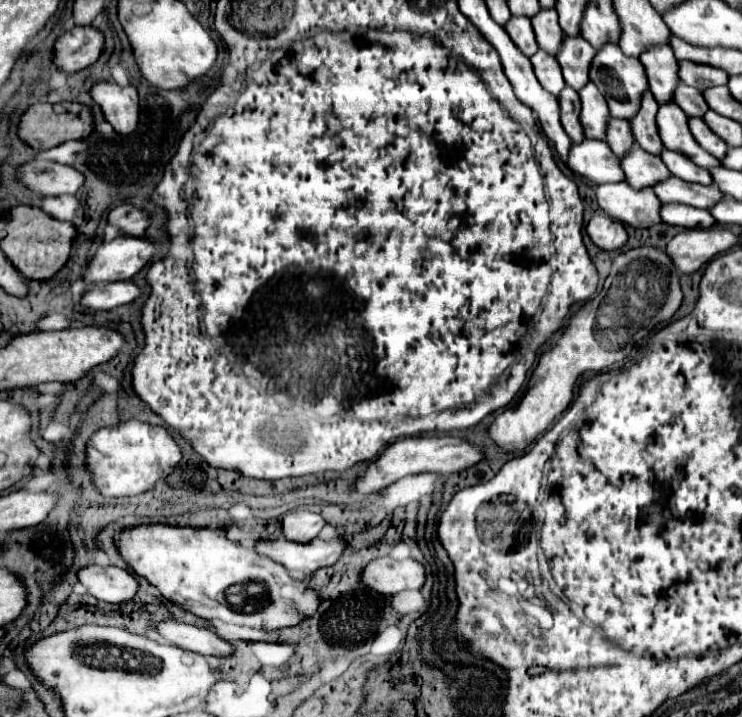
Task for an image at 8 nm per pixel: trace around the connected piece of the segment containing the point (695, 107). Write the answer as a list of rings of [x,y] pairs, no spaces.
[[[680,84],[678,90],[676,90],[676,96],[674,96],[674,102],[688,114],[688,116],[698,116],[702,118],[706,112],[708,112],[708,104],[702,96],[700,90],[694,90],[692,86],[686,86],[686,84]]]

